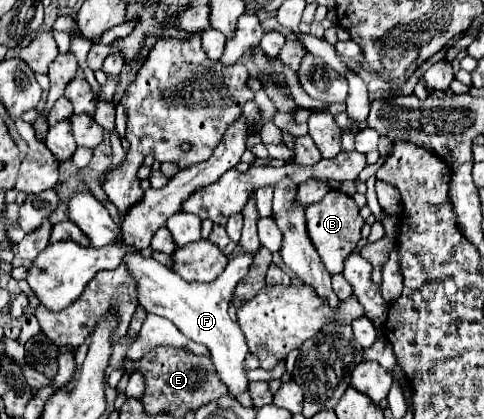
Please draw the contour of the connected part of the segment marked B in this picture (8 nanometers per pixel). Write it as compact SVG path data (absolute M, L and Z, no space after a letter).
M330 190L322 198L322 202L306 206L306 228L310 232L310 240L314 242L314 248L318 250L320 260L330 274L342 272L342 262L346 254L350 254L360 242L360 230L364 226L364 220L360 218L358 210L360 208L356 206L356 202L340 190Z

